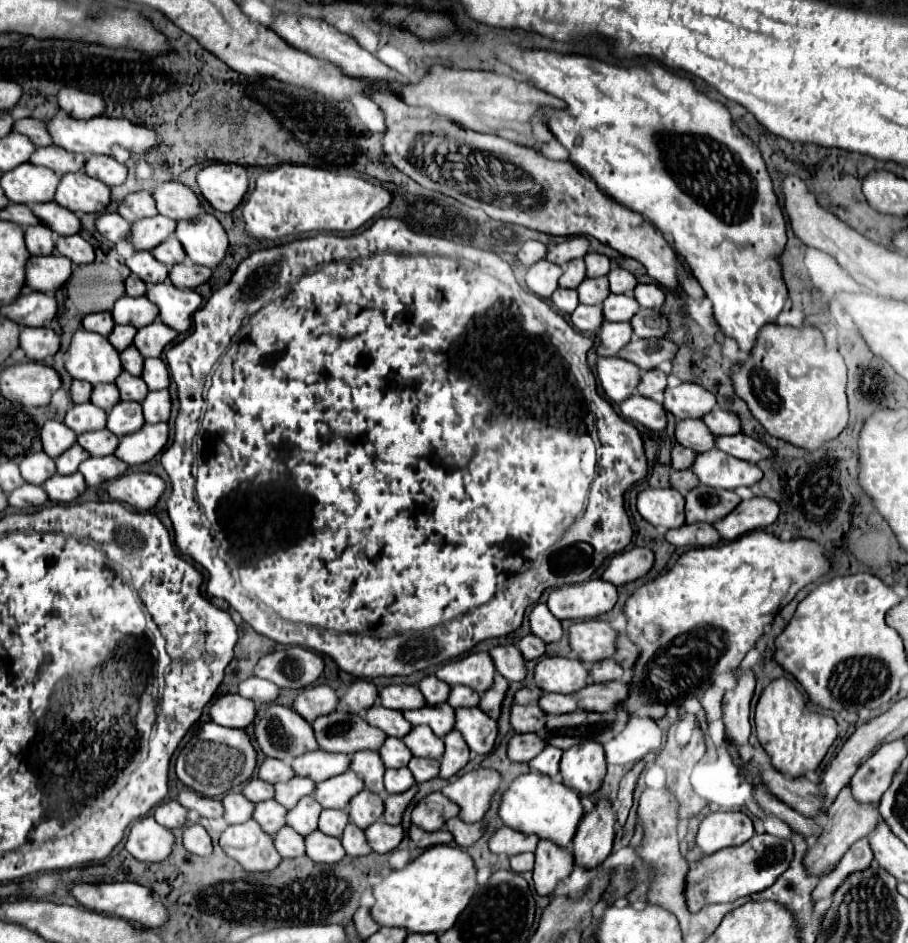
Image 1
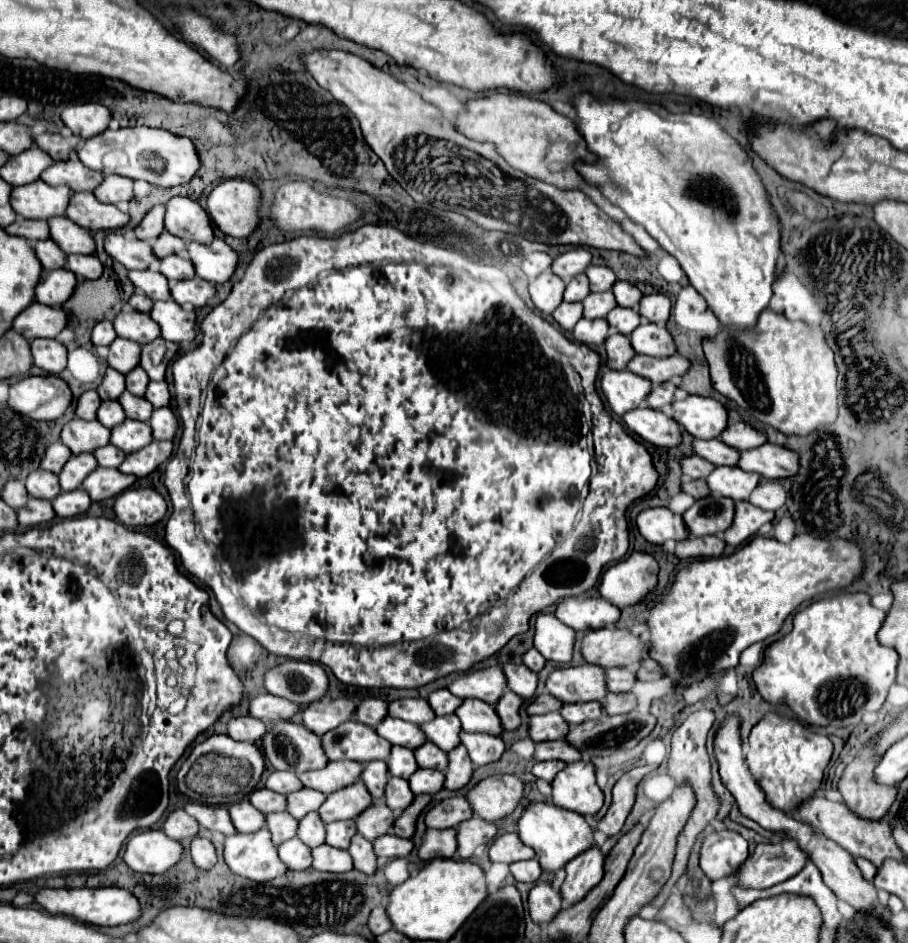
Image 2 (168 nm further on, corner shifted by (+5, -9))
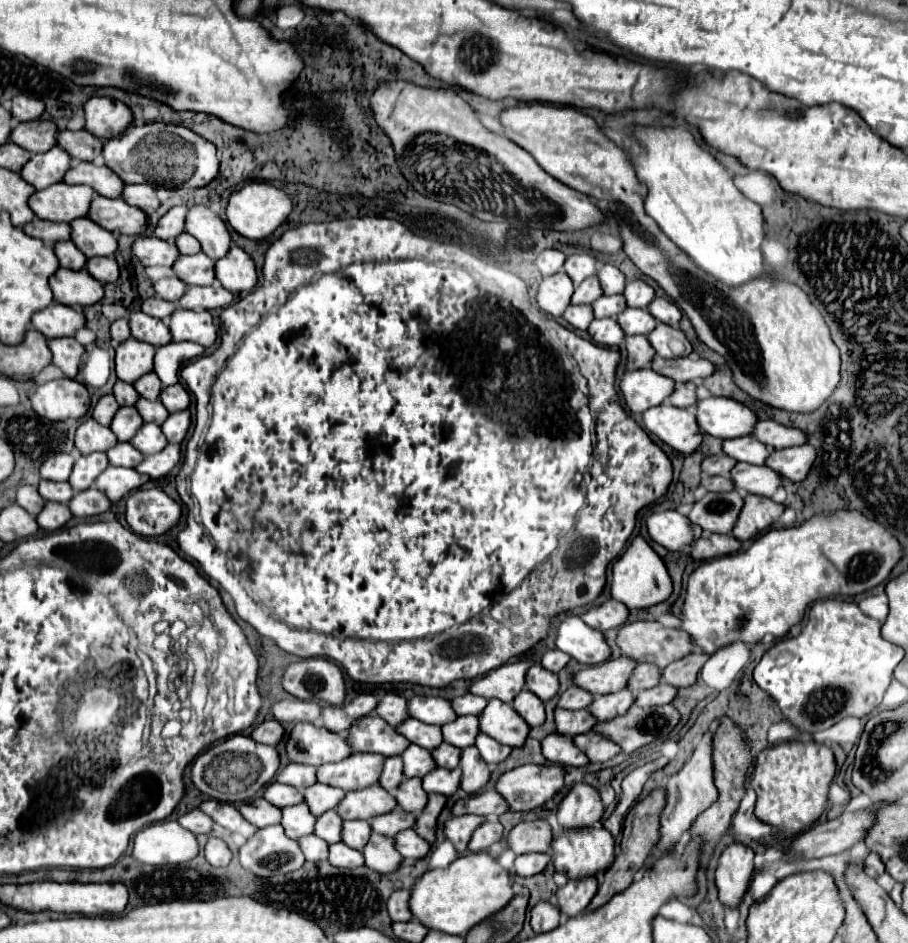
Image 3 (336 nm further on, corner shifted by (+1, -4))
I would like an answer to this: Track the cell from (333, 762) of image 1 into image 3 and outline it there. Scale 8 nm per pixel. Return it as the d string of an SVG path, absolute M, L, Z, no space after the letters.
M352 753L338 763L320 765L316 779L324 785L340 787L344 791L356 791L376 783L382 763L384 757L376 757L376 753Z

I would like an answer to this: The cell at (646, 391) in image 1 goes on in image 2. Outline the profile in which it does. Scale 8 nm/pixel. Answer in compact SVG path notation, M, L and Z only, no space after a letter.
M664 382L660 386L654 386L652 394L646 398L648 406L656 408L656 410L672 406L672 402L674 402L674 390L676 390L676 384L672 384L672 382Z

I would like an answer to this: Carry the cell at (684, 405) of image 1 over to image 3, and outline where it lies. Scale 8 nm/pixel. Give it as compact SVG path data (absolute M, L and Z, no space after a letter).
M708 397L696 401L696 421L712 437L734 439L752 433L756 415L742 403L726 397Z

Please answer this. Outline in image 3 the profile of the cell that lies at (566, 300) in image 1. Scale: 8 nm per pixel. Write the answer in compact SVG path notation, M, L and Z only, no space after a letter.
M570 305L570 307L564 311L564 319L566 319L574 329L586 331L588 325L590 325L590 321L594 319L592 307L590 307L590 305Z

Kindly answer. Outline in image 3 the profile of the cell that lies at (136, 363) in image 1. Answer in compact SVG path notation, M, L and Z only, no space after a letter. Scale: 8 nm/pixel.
M146 373L146 375L142 375L136 383L134 383L134 387L136 387L136 391L140 393L140 397L144 397L144 399L158 399L158 395L160 395L160 379L156 377L156 373Z

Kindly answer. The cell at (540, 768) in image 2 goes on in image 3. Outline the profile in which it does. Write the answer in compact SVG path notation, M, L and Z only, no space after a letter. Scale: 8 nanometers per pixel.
M552 733L542 741L542 753L550 763L562 767L582 767L588 763L584 753L572 745L572 737L562 737L558 733Z

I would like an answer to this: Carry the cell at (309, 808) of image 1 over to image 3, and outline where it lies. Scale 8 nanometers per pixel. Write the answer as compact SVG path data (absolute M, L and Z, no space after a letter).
M326 811L316 819L314 835L324 839L326 843L336 843L340 841L340 825L342 825L342 819L334 811Z

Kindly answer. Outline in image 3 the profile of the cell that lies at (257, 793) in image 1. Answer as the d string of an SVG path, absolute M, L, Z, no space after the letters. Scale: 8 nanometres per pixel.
M270 783L264 791L264 799L270 801L274 807L288 807L288 805L298 805L304 801L302 793L294 787L288 787L288 785L282 785L282 783Z

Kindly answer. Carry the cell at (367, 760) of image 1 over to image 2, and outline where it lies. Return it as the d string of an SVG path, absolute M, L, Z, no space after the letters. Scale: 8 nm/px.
M372 760L362 772L362 782L376 802L384 800L384 786L388 782L388 764L384 760Z

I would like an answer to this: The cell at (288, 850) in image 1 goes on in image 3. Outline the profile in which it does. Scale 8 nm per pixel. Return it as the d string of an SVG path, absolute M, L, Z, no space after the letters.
M304 835L298 839L298 845L306 857L306 861L320 861L328 857L328 843L316 835Z

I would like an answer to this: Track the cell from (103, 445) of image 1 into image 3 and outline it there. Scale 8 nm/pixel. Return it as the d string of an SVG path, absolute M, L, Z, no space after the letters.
M130 443L114 445L112 449L106 451L106 455L110 465L118 465L118 467L136 467L144 459L144 455L138 449L134 449Z

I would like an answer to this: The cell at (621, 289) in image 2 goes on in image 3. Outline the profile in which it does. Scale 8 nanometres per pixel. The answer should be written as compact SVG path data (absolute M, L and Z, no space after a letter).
M630 281L630 283L626 283L624 297L626 297L628 307L644 309L650 305L650 301L654 297L654 289L650 285L646 285L644 281Z

